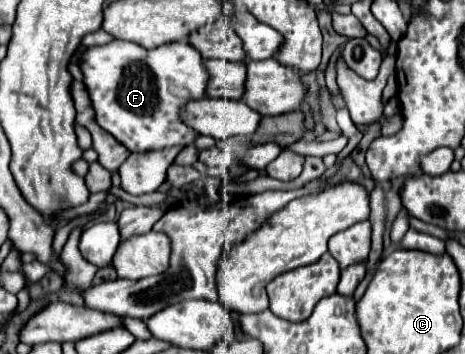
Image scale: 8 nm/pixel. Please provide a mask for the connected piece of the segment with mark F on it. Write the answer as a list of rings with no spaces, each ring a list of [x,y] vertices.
[[[113,40],[105,46],[87,48],[83,54],[81,70],[91,104],[95,108],[97,124],[117,142],[121,142],[129,152],[153,152],[171,146],[189,146],[199,136],[191,126],[185,126],[185,122],[181,122],[181,110],[187,102],[201,100],[205,96],[209,70],[205,70],[205,60],[201,58],[201,52],[193,50],[193,46],[189,46],[187,42],[173,42],[167,46],[145,50],[135,42]]]

